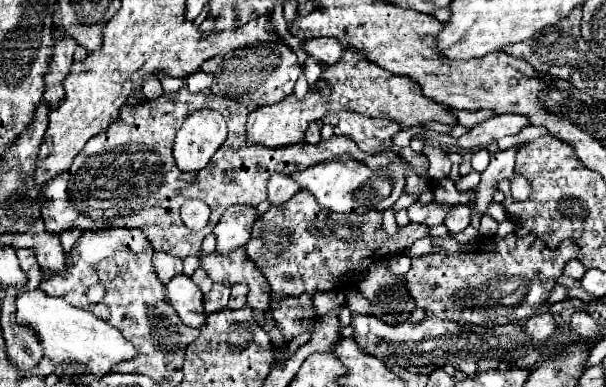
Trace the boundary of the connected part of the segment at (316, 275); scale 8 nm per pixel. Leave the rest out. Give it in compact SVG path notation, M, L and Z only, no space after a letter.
M300 190L282 206L270 206L252 226L252 238L244 244L248 258L268 278L276 300L288 296L314 296L316 292L346 290L360 282L370 264L380 258L408 250L418 238L428 236L426 226L408 224L402 234L388 236L382 230L382 212L336 214L314 202L312 194Z

